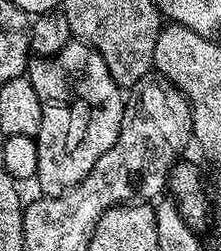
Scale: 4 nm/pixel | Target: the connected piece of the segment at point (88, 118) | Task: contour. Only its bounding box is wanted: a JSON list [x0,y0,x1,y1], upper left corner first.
[28,39,127,196]

